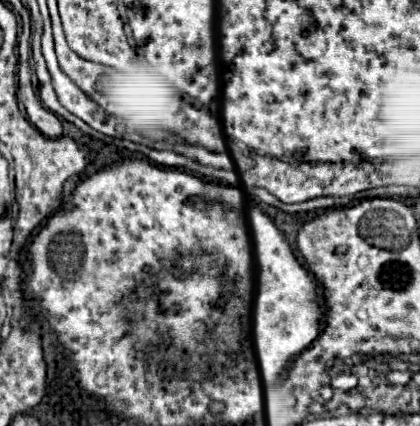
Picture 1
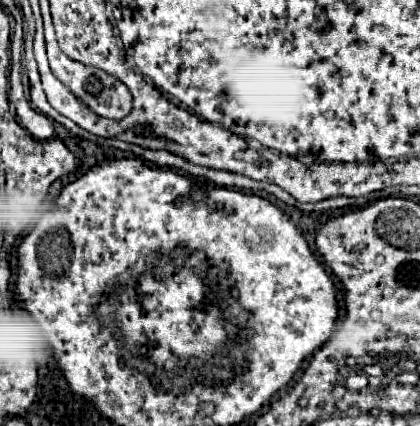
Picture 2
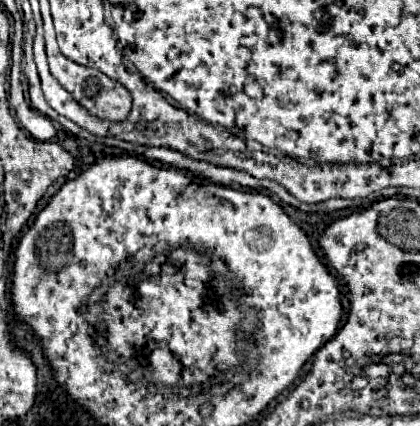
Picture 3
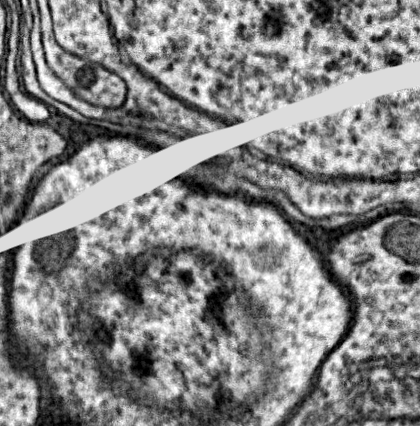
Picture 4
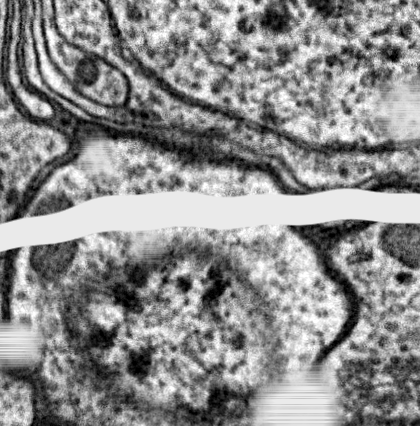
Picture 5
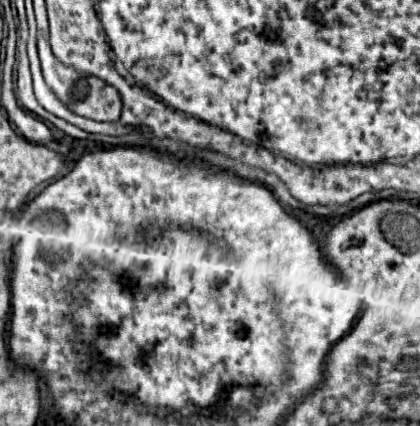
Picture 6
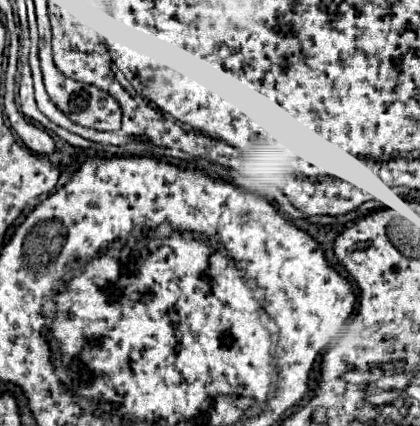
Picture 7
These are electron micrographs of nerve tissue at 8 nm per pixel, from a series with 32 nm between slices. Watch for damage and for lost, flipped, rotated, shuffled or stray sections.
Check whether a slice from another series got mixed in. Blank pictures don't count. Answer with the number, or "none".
none

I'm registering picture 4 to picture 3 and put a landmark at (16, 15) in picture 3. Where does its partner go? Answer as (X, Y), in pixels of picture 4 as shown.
(13, 5)

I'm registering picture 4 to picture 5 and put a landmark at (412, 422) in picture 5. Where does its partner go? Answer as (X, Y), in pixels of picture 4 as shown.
(413, 419)

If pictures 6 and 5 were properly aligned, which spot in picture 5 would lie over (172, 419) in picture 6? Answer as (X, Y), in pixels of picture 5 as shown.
(165, 423)

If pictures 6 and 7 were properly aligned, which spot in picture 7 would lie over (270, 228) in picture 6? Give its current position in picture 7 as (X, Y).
(271, 240)

